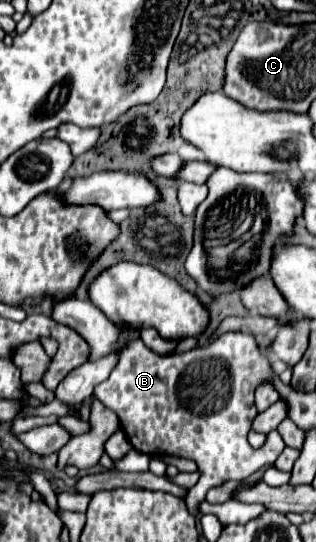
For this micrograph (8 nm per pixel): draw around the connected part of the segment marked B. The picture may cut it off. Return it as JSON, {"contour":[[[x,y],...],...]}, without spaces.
{"contour":[[[226,332],[210,346],[194,348],[180,354],[166,354],[160,356],[144,346],[142,340],[130,342],[112,370],[110,378],[104,384],[98,384],[94,396],[108,408],[112,408],[118,418],[120,426],[130,440],[130,444],[144,454],[168,454],[190,458],[198,464],[200,480],[194,488],[188,490],[185,502],[192,514],[198,512],[198,502],[206,498],[206,492],[214,486],[222,486],[224,482],[242,482],[258,472],[262,466],[272,465],[285,448],[285,443],[277,430],[267,435],[264,445],[255,449],[248,444],[248,432],[254,416],[258,414],[254,406],[254,388],[272,376],[270,362],[264,352],[258,350],[254,336],[242,332]]]}

